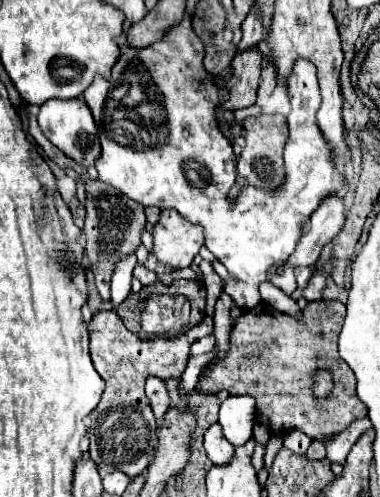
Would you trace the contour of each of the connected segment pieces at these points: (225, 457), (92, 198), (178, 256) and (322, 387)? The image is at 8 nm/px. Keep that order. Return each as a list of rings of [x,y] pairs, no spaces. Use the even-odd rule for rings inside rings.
[[[215,423],[215,425],[211,425],[207,429],[203,443],[205,443],[205,451],[207,451],[209,459],[215,465],[225,465],[225,463],[231,461],[235,447],[223,437],[223,431],[221,431],[221,425],[219,423]]]
[[[29,115],[29,133],[33,135],[33,139],[43,147],[43,151],[47,153],[49,159],[53,159],[57,165],[61,165],[63,169],[65,167],[71,167],[77,171],[77,175],[83,179],[85,183],[85,193],[87,193],[87,199],[85,199],[85,207],[87,207],[87,217],[85,217],[85,239],[87,239],[87,245],[85,245],[85,253],[91,261],[91,271],[95,275],[95,281],[97,281],[97,291],[99,295],[107,301],[109,299],[109,281],[111,281],[111,275],[117,267],[117,263],[127,257],[127,255],[135,255],[137,247],[141,245],[141,233],[145,229],[145,213],[143,213],[143,205],[141,203],[135,203],[133,199],[129,199],[127,195],[121,195],[115,187],[109,187],[107,183],[101,183],[99,179],[91,179],[87,175],[87,169],[81,167],[79,163],[75,163],[73,159],[65,157],[39,129],[37,125],[37,117],[35,115]]]
[[[165,209],[155,225],[153,243],[153,255],[159,261],[169,263],[175,269],[183,269],[193,263],[193,257],[203,247],[203,231],[201,227],[183,219],[177,211]]]
[[[319,373],[319,375],[317,375],[317,383],[315,383],[315,395],[317,395],[319,399],[323,399],[331,389],[333,389],[333,379],[331,379],[331,375],[329,375],[329,373]]]

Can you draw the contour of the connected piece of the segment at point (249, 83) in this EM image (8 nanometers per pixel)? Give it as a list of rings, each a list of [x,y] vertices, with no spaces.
[[[249,47],[249,51],[237,53],[233,57],[233,77],[223,79],[219,77],[221,83],[229,87],[229,101],[223,103],[225,111],[237,111],[255,105],[257,97],[257,85],[259,85],[259,75],[261,75],[261,51],[259,47]]]

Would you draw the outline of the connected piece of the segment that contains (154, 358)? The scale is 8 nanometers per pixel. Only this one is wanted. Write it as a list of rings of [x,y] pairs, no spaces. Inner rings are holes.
[[[99,311],[87,321],[89,327],[89,351],[95,369],[107,383],[99,407],[89,415],[89,439],[91,439],[91,459],[107,473],[123,471],[129,477],[141,475],[153,459],[157,441],[157,423],[153,409],[145,397],[145,381],[149,375],[155,377],[181,377],[187,365],[191,345],[213,331],[213,319],[205,317],[199,325],[191,327],[179,337],[153,337],[139,339],[125,329],[115,311]],[[169,365],[169,367],[157,367]]]

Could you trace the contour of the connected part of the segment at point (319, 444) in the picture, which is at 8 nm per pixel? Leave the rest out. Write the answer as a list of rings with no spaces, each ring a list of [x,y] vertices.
[[[327,435],[327,437],[323,437],[323,439],[313,439],[313,443],[311,443],[309,449],[307,449],[309,459],[323,459],[323,457],[327,455],[327,451],[325,451],[325,443],[331,441],[331,439],[333,439],[333,435]]]

